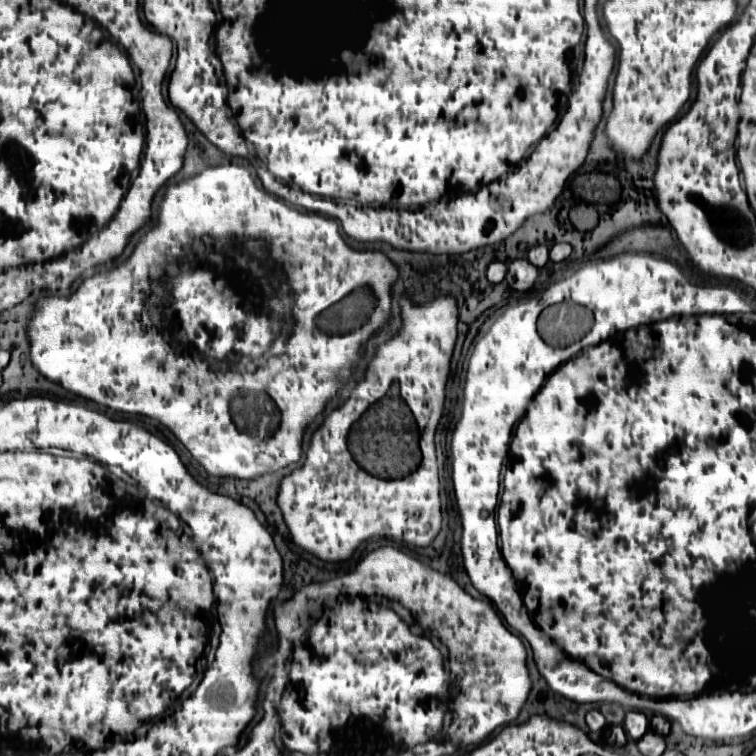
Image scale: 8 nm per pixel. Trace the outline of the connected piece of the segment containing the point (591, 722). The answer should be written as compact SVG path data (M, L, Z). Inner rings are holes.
M593 709L586 714L586 725L591 732L599 732L607 725L604 715L598 709Z

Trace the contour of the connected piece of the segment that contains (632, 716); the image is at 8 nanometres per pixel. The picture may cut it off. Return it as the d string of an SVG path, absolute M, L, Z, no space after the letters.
M628 712L624 718L624 730L630 738L640 740L648 730L648 718L642 712Z

